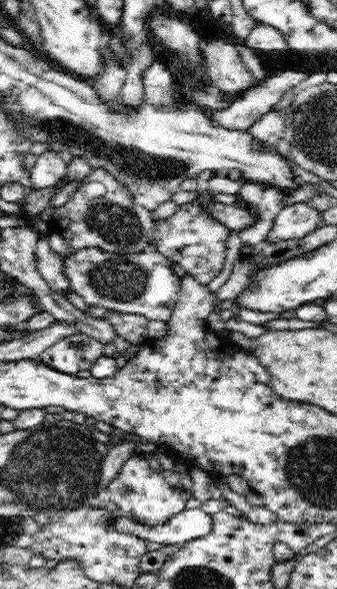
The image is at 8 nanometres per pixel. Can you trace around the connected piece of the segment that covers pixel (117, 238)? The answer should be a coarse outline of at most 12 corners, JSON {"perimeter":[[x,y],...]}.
{"perimeter":[[93,169],[47,221],[76,250],[144,252],[156,217]]}

